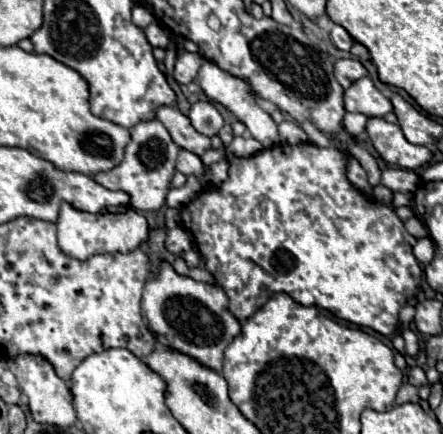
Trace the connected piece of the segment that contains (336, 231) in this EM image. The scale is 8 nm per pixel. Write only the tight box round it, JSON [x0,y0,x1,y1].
[182,142,422,336]

